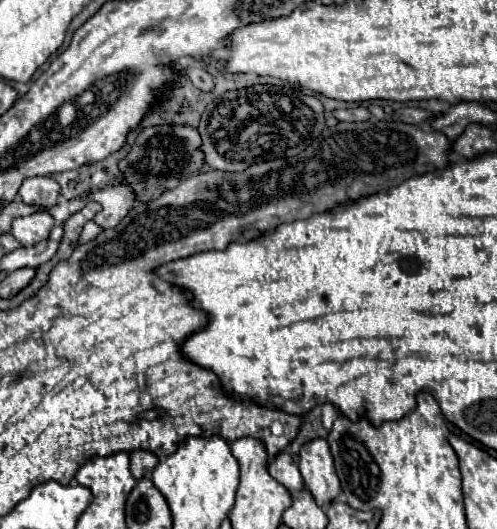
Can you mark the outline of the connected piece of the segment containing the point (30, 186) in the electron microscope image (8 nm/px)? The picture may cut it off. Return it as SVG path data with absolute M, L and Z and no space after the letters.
M35 176L35 178L27 178L21 188L19 188L19 196L25 204L33 204L33 206L43 206L43 208L51 208L57 204L57 196L59 196L59 184L53 178L47 176Z

